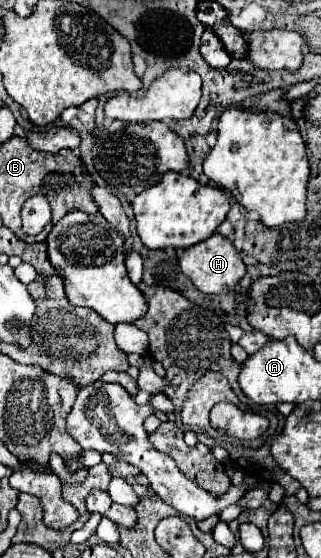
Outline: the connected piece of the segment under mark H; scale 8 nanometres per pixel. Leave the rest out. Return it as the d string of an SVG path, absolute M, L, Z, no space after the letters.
M213 234L205 242L185 248L183 254L179 256L179 268L195 284L195 288L201 290L203 294L231 292L237 286L237 282L245 276L245 264L241 260L241 254L221 234Z

